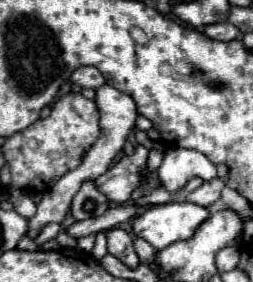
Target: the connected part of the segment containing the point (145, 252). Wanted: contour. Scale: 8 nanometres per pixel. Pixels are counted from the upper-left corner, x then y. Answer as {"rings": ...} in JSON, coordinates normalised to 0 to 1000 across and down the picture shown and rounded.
{"rings":[[[538,840],[538,848],[530,848],[530,883],[538,883],[538,897],[545,897],[545,911],[553,911],[561,933],[593,933],[593,926],[609,918],[617,883],[609,883],[593,862],[577,862],[569,848]]]}

